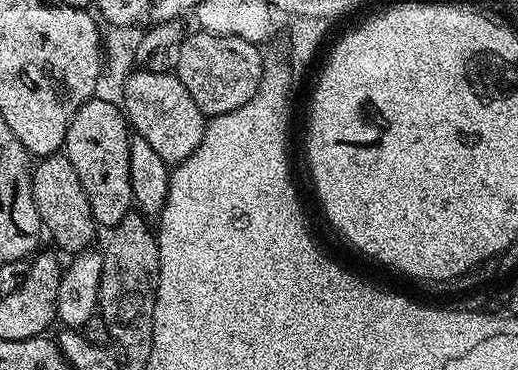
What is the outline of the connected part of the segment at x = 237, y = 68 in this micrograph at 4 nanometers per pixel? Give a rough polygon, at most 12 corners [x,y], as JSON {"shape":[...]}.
{"shape":[[187,34],[178,80],[207,117],[240,109],[262,80],[259,44]]}

